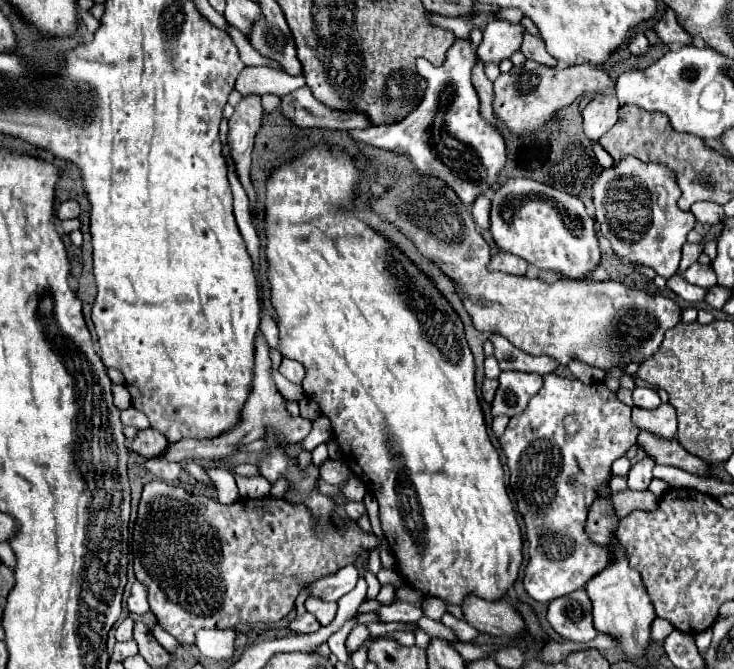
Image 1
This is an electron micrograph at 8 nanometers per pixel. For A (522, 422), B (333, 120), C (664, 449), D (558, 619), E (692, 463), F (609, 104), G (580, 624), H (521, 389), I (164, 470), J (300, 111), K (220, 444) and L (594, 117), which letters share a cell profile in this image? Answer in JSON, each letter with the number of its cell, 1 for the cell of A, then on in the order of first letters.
{"A":1,"B":2,"C":3,"D":4,"E":3,"F":5,"G":4,"H":6,"I":7,"J":2,"K":8,"L":5}

